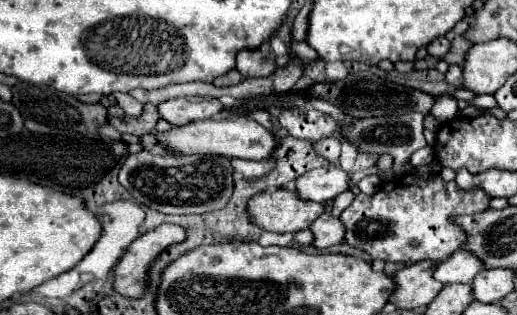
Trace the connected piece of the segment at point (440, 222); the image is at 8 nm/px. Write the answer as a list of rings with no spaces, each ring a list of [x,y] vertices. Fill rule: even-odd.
[[[412,172],[400,174],[386,180],[372,196],[358,194],[340,214],[340,220],[346,226],[344,242],[384,262],[440,262],[448,258],[448,254],[456,252],[460,242],[464,242],[464,234],[452,226],[450,216],[482,212],[488,208],[488,202],[490,196],[482,190],[460,190],[456,182],[444,182],[438,174],[430,180],[424,180]],[[412,240],[416,240],[418,246],[410,246]]]

